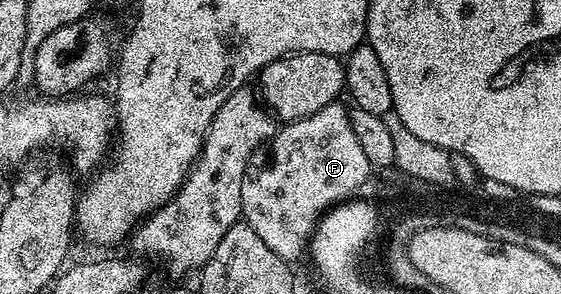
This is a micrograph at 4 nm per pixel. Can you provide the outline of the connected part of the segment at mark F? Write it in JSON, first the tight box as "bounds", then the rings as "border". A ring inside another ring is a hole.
{"bounds":[242,102,374,264],"border":[[[331,102],[310,116],[283,123],[272,138],[271,142],[278,146],[288,142],[288,152],[294,152],[294,168],[300,172],[300,198],[288,198],[288,214],[274,214],[270,210],[278,208],[274,198],[242,198],[243,221],[286,263],[296,264],[300,257],[305,257],[316,224],[325,211],[337,203],[355,199],[374,174],[362,144],[358,144],[358,136],[354,136],[349,107],[342,103]]]}

